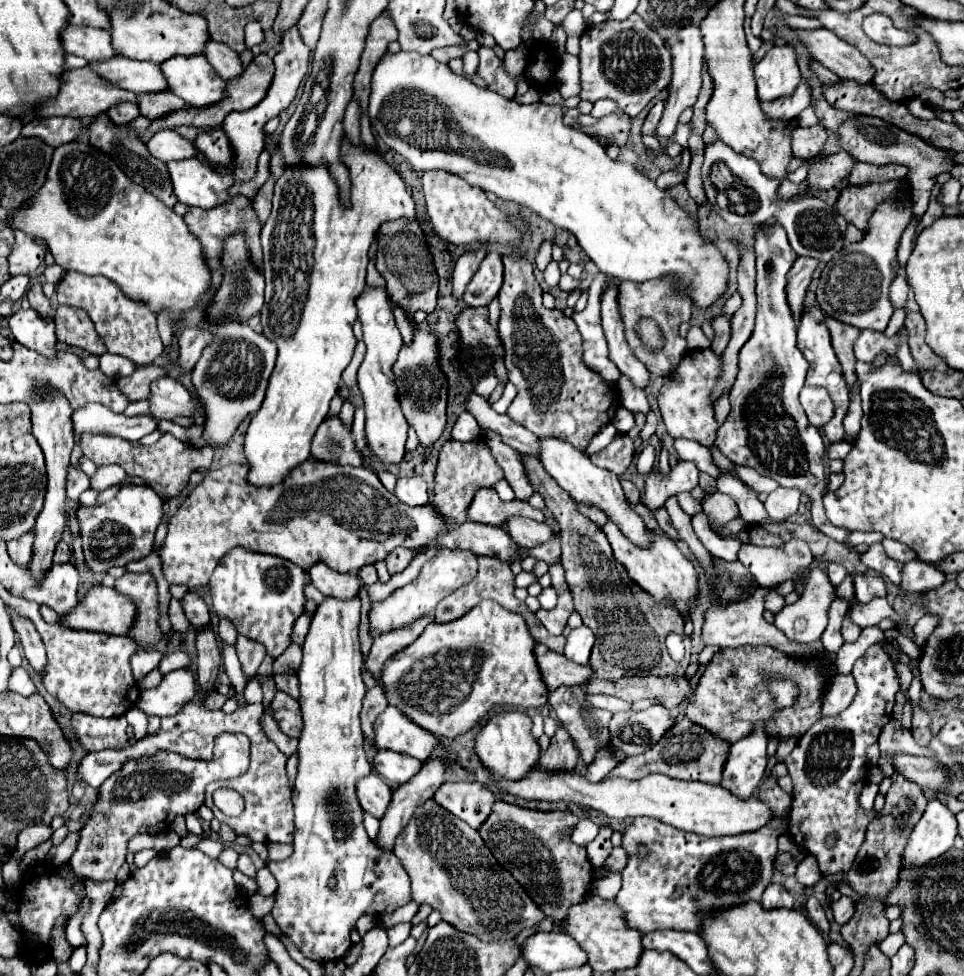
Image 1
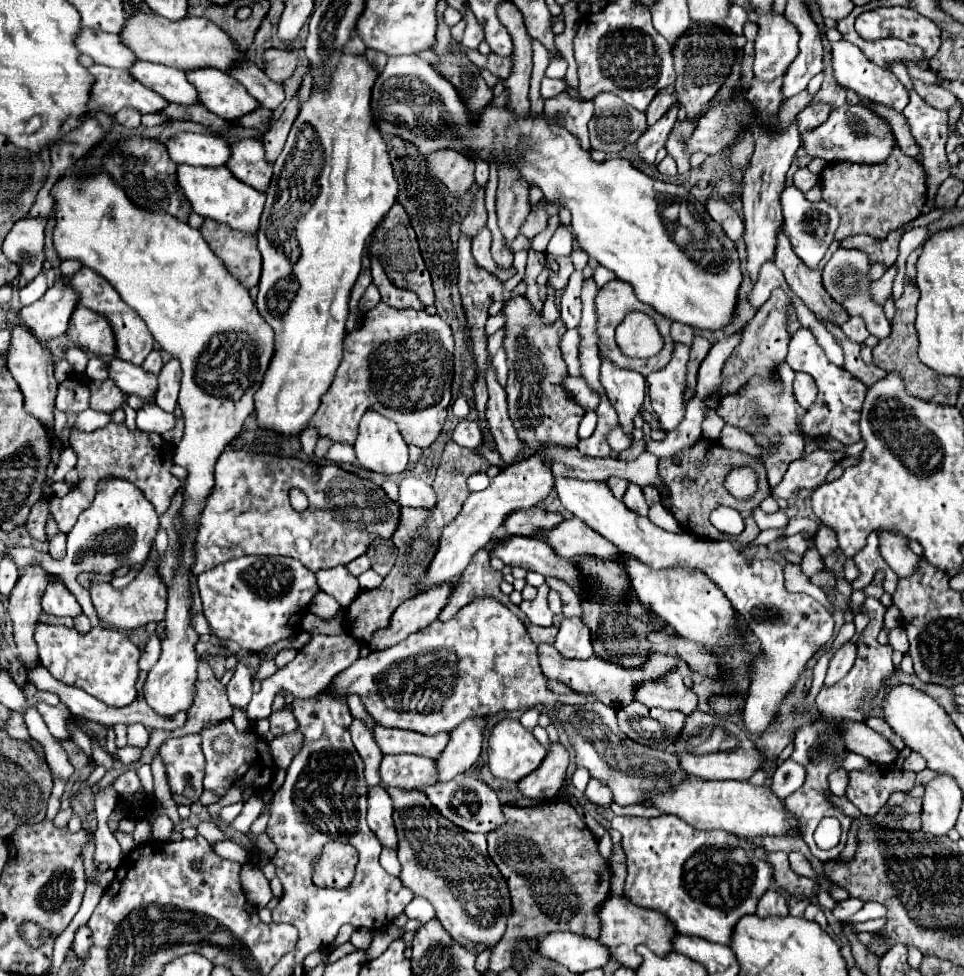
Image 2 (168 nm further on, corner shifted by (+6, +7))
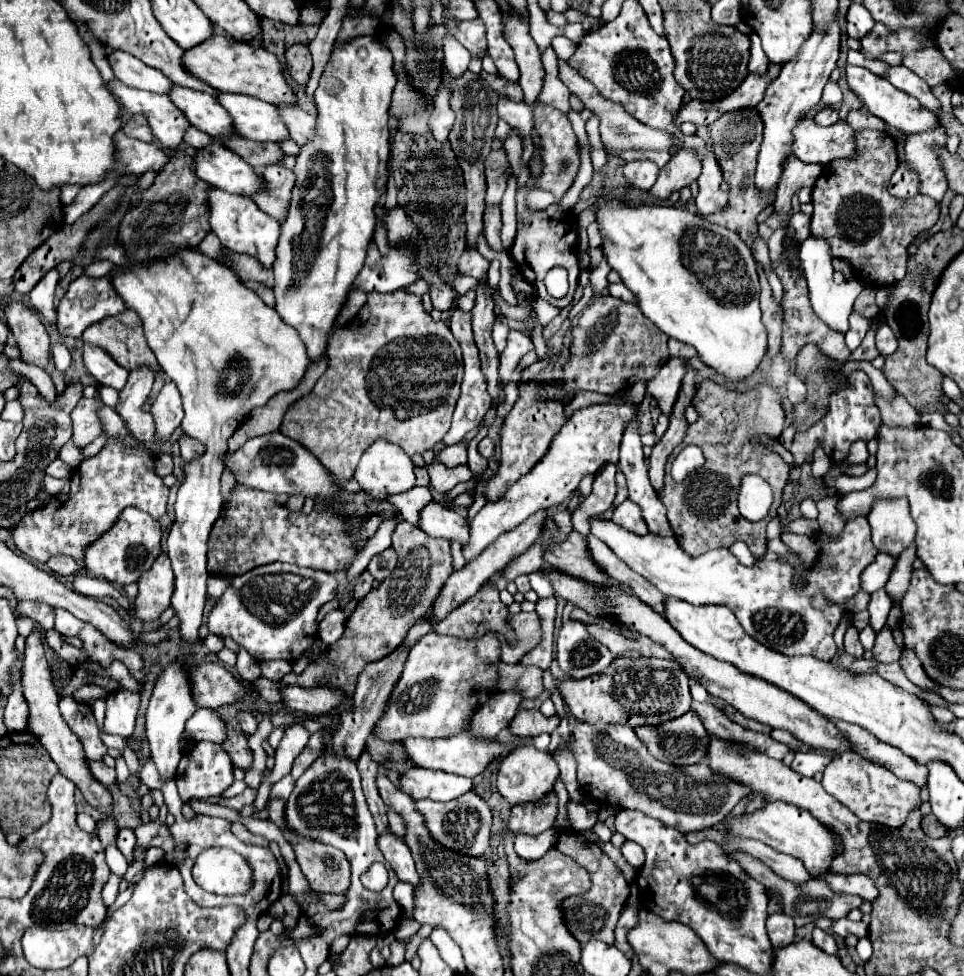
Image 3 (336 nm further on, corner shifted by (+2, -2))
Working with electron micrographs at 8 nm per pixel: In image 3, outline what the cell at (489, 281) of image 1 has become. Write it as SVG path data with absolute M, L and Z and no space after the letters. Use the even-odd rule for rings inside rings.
M496 203L496 205L486 205L486 213L484 213L484 233L486 233L488 245L490 245L494 251L502 251L500 229L502 229L500 203Z

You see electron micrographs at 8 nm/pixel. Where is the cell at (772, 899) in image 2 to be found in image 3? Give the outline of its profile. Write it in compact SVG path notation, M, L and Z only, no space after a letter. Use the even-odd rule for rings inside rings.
M782 911L768 917L766 929L768 929L768 937L776 949L782 949L794 941L794 929L796 929L794 921Z

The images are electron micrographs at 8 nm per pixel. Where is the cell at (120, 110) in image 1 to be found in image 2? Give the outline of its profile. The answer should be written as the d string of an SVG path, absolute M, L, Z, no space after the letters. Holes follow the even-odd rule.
M122 108L120 112L114 114L116 122L120 122L122 126L128 126L128 128L136 128L140 124L140 112L134 110L134 108Z

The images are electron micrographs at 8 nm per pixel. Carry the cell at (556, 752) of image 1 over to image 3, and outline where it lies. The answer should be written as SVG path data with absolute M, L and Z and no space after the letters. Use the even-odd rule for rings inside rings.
M550 793L542 805L518 805L512 809L512 815L508 819L508 831L512 835L526 833L526 835L538 835L546 829L554 827L554 819L558 813L558 797L556 793Z

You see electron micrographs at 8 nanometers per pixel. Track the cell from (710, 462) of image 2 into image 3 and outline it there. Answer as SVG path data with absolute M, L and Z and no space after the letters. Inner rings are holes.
M704 379L700 391L694 395L692 405L700 417L696 423L688 425L686 437L678 449L696 445L702 449L706 463L682 483L676 483L670 477L670 465L674 459L672 453L666 463L664 487L658 493L660 501L668 509L668 521L672 525L674 537L678 545L692 557L698 557L710 549L730 547L734 541L744 541L752 555L762 559L766 553L766 525L776 517L776 511L782 503L782 489L790 475L790 465L786 465L786 461L766 443L778 441L780 433L784 431L786 417L780 397L770 385L762 385L750 393L738 395ZM748 473L760 475L764 481L768 481L774 493L770 513L758 523L752 523L738 513L738 489L742 477Z

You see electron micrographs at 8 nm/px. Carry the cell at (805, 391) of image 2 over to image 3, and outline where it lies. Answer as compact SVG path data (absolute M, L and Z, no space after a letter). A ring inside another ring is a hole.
M790 375L788 377L786 391L788 391L790 403L798 403L798 401L802 401L802 397L806 397L806 385L796 375Z

